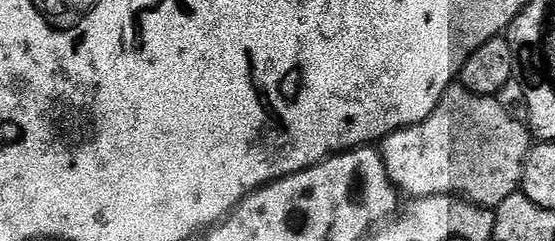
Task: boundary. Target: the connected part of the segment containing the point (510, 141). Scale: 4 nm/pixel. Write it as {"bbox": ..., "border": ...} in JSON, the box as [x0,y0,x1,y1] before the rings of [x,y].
{"bbox":[381,85,533,209],"border":[[[453,85],[443,94],[439,108],[428,119],[412,127],[404,127],[402,131],[394,131],[382,140],[381,154],[391,178],[415,199],[454,195],[480,207],[499,209],[507,197],[520,190],[524,168],[533,148],[532,132],[524,124],[523,128],[511,115],[514,114],[502,107],[498,98],[475,95],[462,85]]]}

